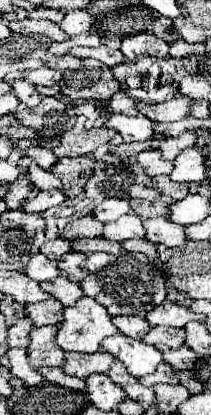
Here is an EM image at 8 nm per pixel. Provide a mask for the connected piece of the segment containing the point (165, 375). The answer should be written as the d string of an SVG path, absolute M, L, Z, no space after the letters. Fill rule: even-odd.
M160 363L154 373L146 375L146 377L142 377L142 379L138 379L138 381L140 381L142 385L146 385L146 387L154 387L156 383L178 383L178 375L174 373L174 369L172 369L170 365Z

